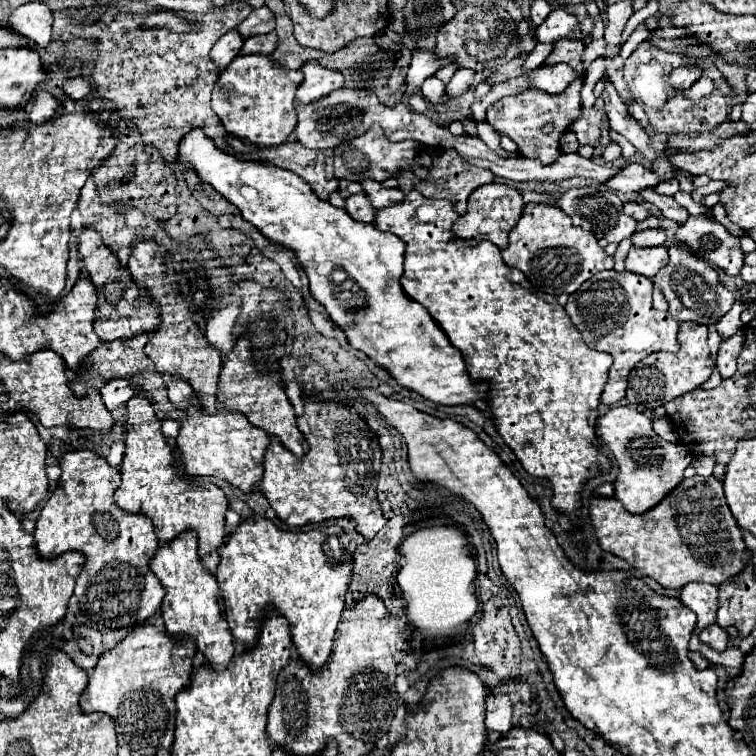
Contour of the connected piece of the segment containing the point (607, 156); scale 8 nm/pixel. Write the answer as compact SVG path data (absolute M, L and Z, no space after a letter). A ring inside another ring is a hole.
M609 139L609 143L603 147L603 153L601 153L601 159L603 161L615 161L621 157L621 147L619 143L615 143L613 139Z

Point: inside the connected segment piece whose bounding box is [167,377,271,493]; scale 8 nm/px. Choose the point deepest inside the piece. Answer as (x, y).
(226, 445)

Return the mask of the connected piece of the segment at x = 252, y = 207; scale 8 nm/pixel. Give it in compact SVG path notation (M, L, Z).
M193 129L193 133L189 133L189 135L185 135L185 137L181 139L179 157L177 157L177 159L179 159L181 165L193 167L203 183L213 185L213 189L215 189L217 193L221 193L229 203L233 203L235 207L239 207L243 219L249 221L251 225L255 225L255 227L257 227L271 243L283 245L283 247L287 247L287 249L291 249L291 251L295 253L297 261L301 263L301 267L303 267L303 271L305 271L305 275L309 277L309 289L311 289L313 299L319 301L319 303L327 309L331 321L337 323L337 325L343 329L343 333L347 335L349 345L351 345L353 349L363 351L371 361L375 361L375 365L387 369L389 375L391 375L401 387L411 389L411 391L419 393L421 397L425 397L425 399L429 399L429 401L433 401L433 403L439 403L439 405L473 405L475 401L487 399L489 383L473 381L473 379L469 377L469 373L467 373L467 369L465 369L465 363L463 363L463 357L461 357L459 349L455 349L455 347L449 343L449 339L447 339L447 335L443 333L443 329L433 321L433 317L429 317L429 311L427 311L421 303L417 303L417 301L413 301L411 297L407 297L405 291L401 289L399 279L401 279L401 275L403 275L403 253L405 253L405 243L403 243L397 235L393 235L393 233L383 233L383 231L379 231L379 229L377 229L375 225L371 225L371 223L359 223L359 221L351 219L349 213L347 213L345 209L333 207L329 201L321 201L321 199L309 189L309 185L305 185L305 181L301 181L301 177L297 177L297 175L293 175L293 173L289 173L289 171L285 171L285 169L277 169L277 165L265 165L265 163L261 163L261 161L245 161L245 159L239 159L237 155L229 155L227 151L215 149L213 141L211 141L209 137L205 137L203 129Z

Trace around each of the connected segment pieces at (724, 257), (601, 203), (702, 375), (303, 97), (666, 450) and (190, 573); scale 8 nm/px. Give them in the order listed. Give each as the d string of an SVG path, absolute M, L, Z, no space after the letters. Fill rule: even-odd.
M689 217L675 231L675 243L687 245L695 255L701 255L711 267L723 269L727 275L737 275L743 267L743 251L739 237L731 235L713 217Z
M579 187L579 189L569 189L563 193L549 193L551 195L551 205L563 209L573 225L591 231L597 239L607 239L609 243L619 243L621 239L629 237L637 229L637 221L623 211L623 201L607 187Z
M691 321L681 323L679 335L677 335L681 349L675 355L651 353L643 361L639 361L629 373L627 399L631 403L639 403L643 407L655 409L655 407L687 393L687 391L699 387L701 383L705 383L711 375L711 369L713 369L713 361L709 357L709 347L707 347L707 335L709 335L709 329L705 325L691 323Z
M307 61L301 67L301 73L303 73L303 81L297 87L299 103L317 101L317 99L325 97L327 93L331 93L333 89L343 87L343 75L339 71L321 67L317 61Z
M613 407L597 419L597 437L613 453L619 473L613 483L615 497L629 513L645 513L657 505L683 479L683 469L691 463L691 453L681 443L663 441L653 433L651 421L635 409Z
M183 533L165 543L151 559L151 571L165 587L161 613L167 633L173 637L191 637L197 645L197 651L201 651L207 659L207 665L215 669L225 669L227 663L233 659L233 637L223 613L219 585L215 577L203 569L197 555L197 537L193 533Z

